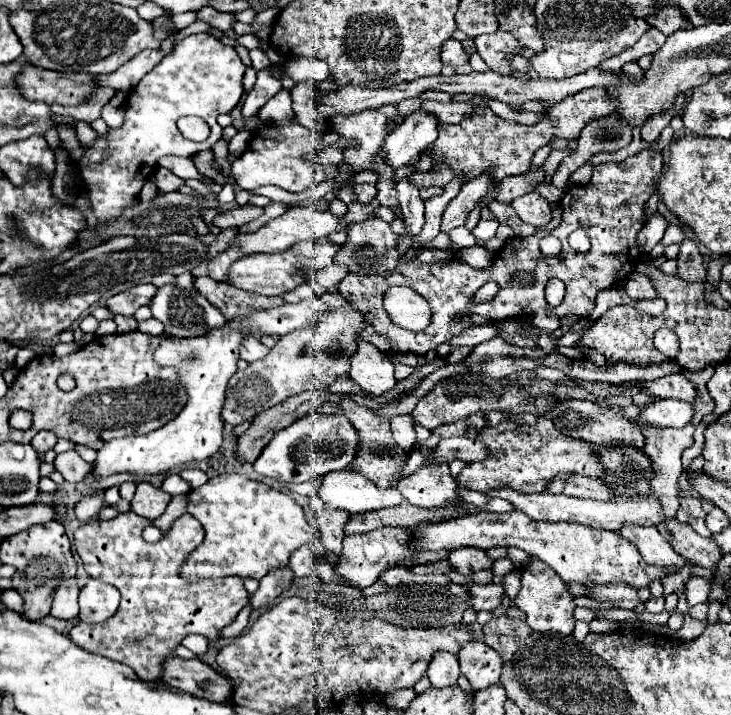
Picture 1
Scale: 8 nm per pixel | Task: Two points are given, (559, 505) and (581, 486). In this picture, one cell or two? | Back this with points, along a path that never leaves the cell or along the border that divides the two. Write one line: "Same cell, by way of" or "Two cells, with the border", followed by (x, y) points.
Two cells, with the border (547, 493), (599, 501), (608, 501), (618, 497)

